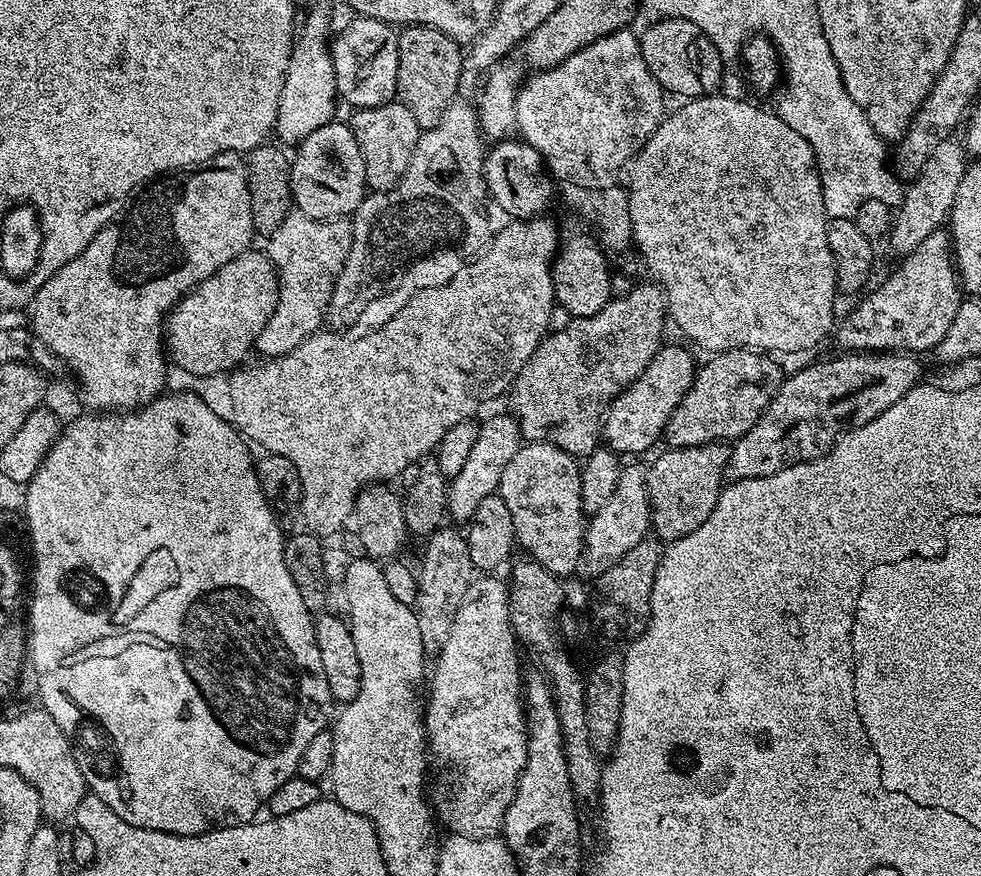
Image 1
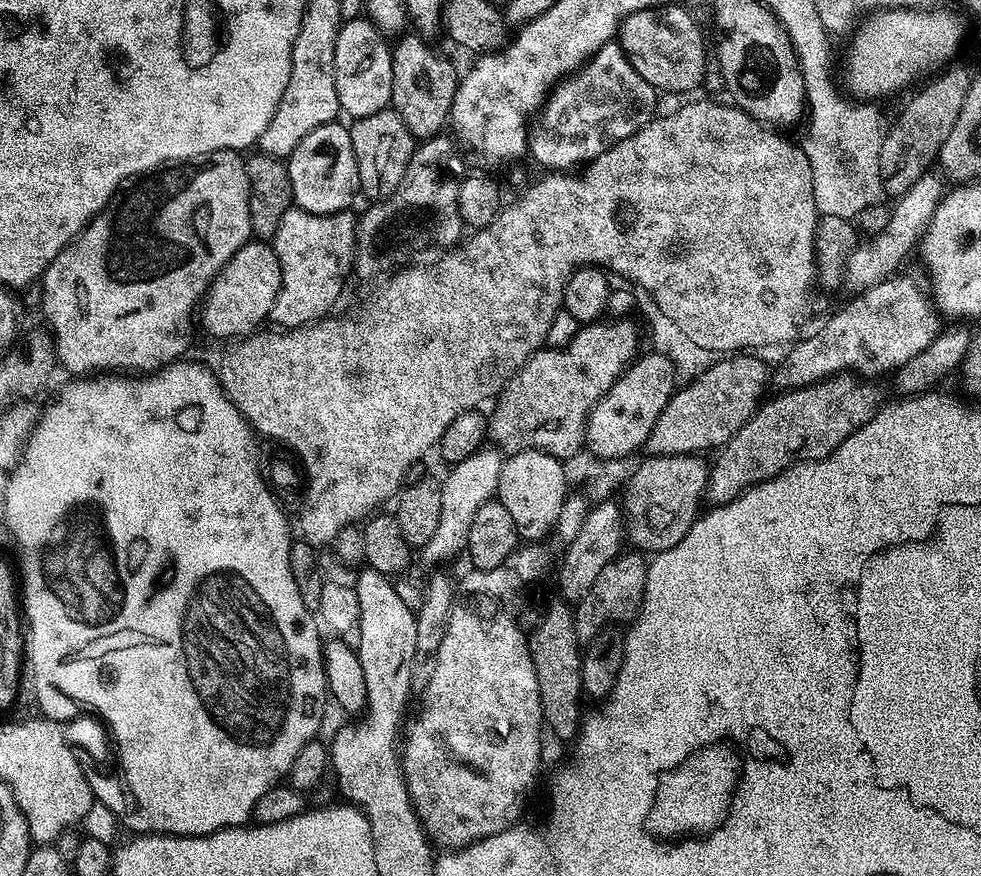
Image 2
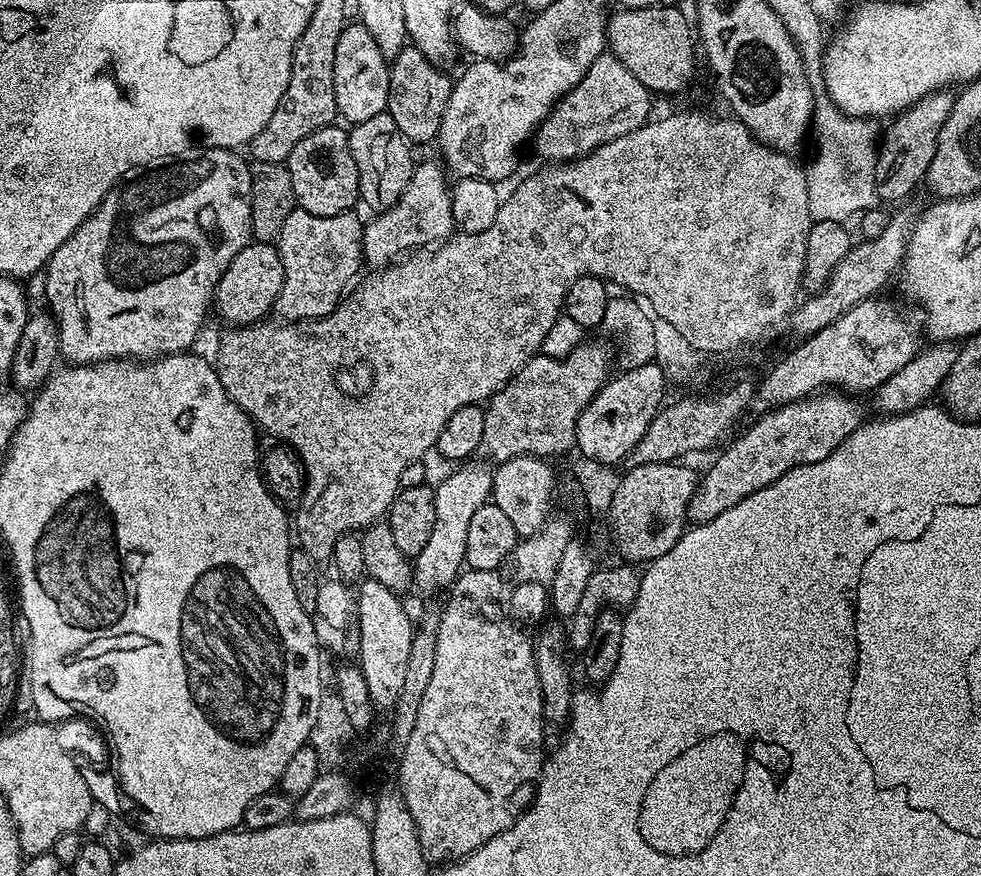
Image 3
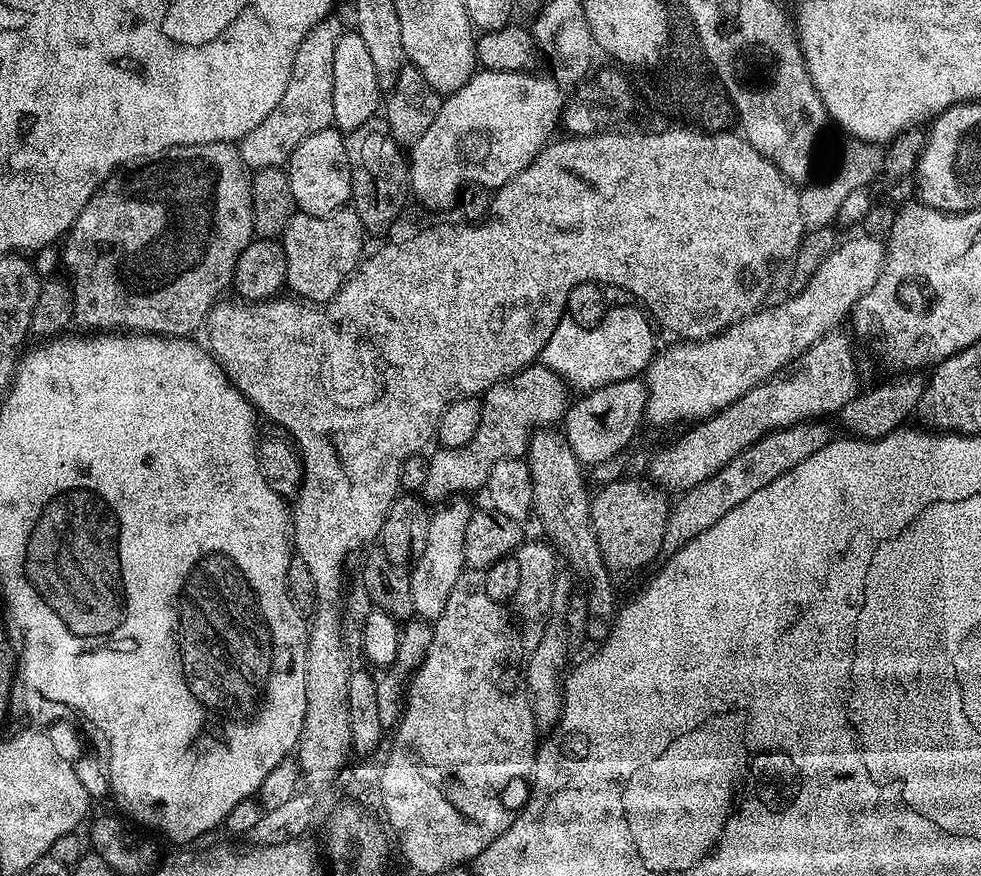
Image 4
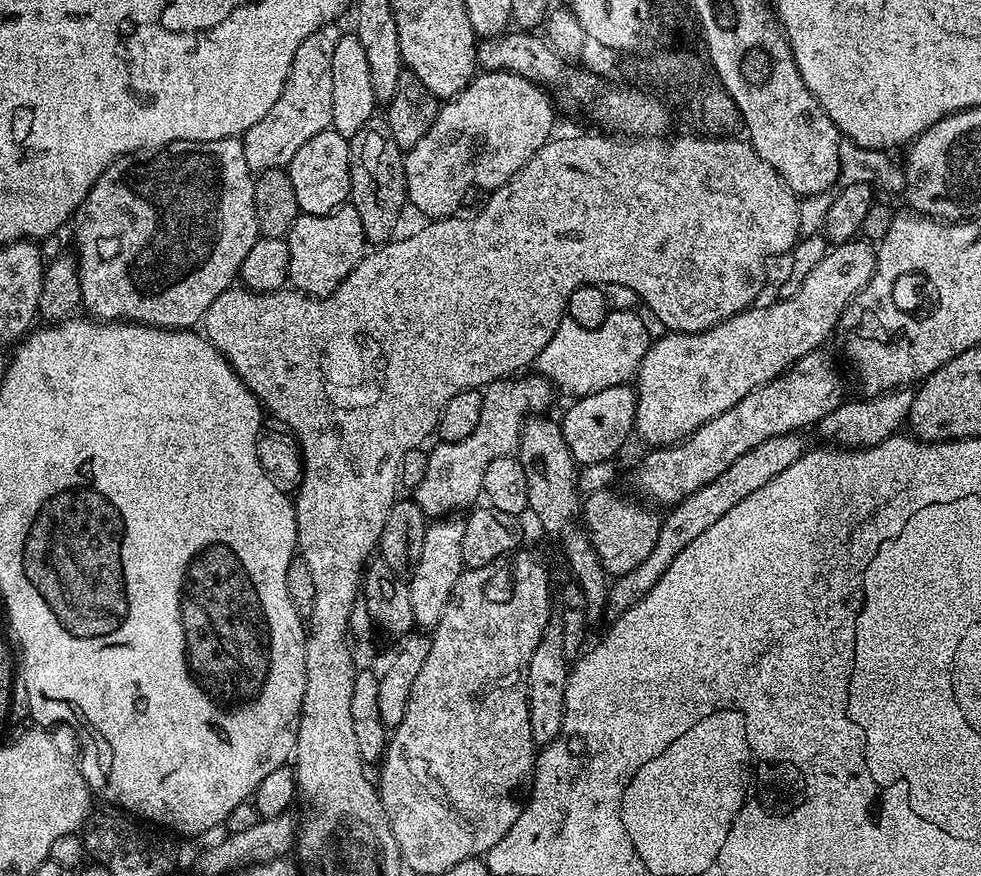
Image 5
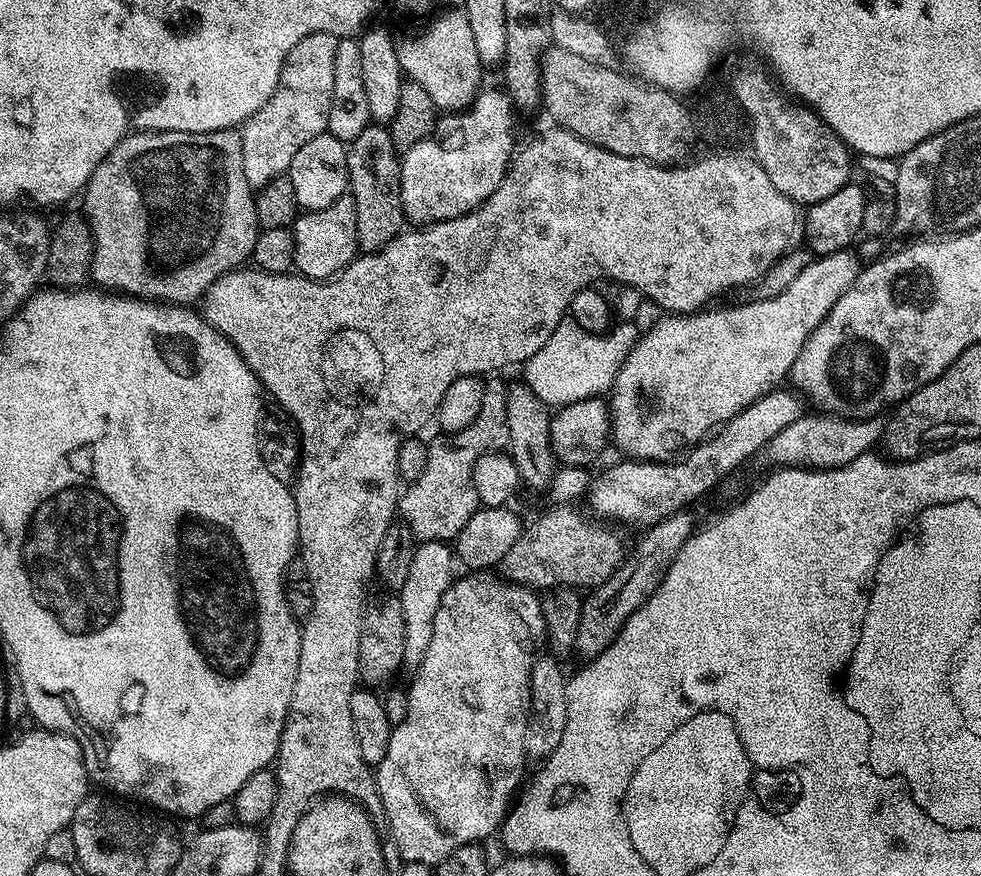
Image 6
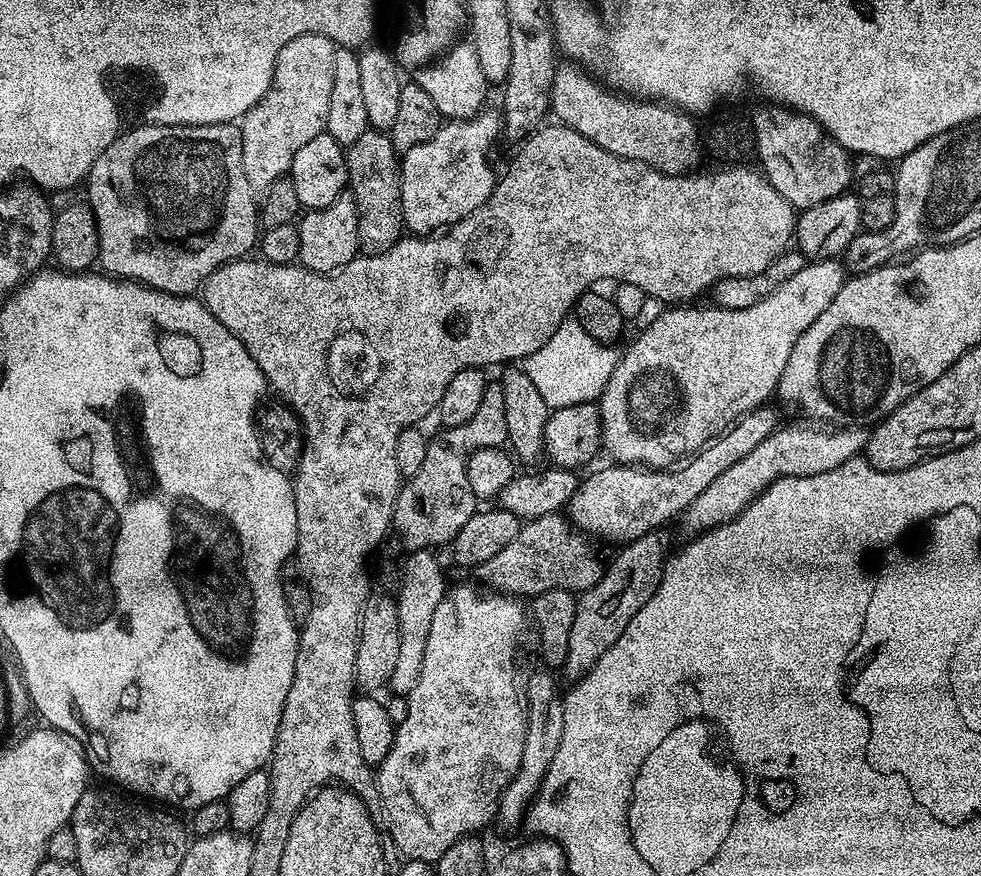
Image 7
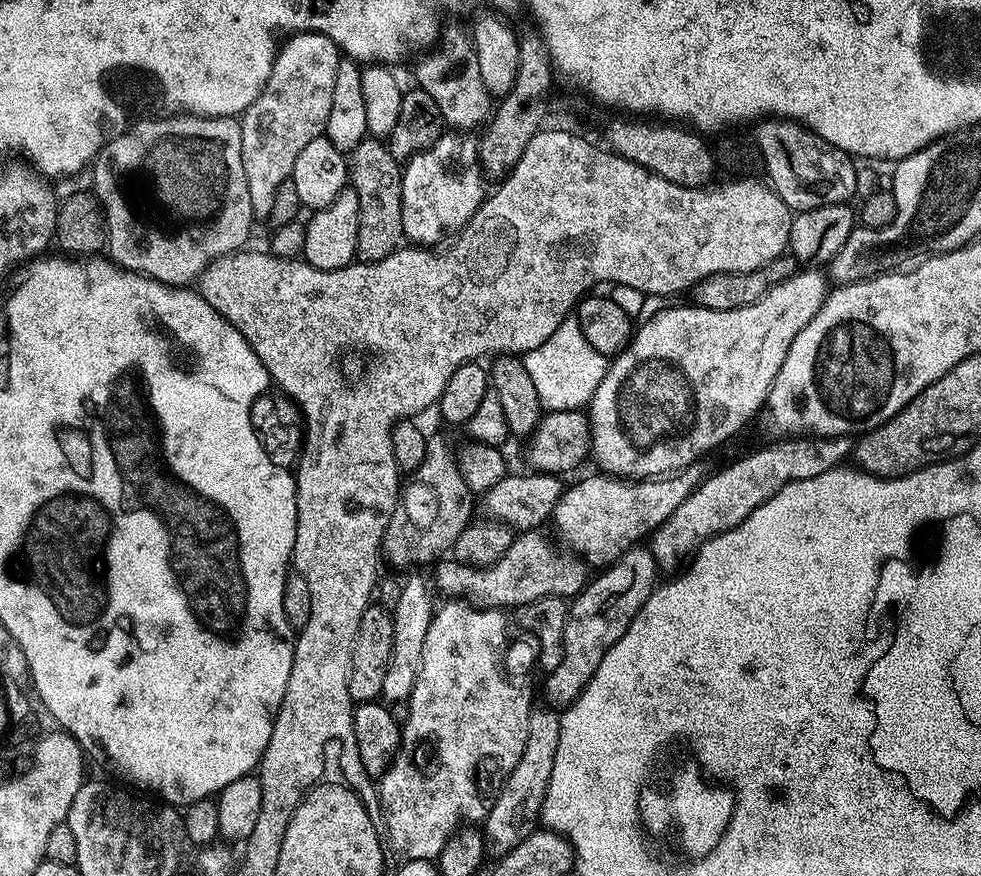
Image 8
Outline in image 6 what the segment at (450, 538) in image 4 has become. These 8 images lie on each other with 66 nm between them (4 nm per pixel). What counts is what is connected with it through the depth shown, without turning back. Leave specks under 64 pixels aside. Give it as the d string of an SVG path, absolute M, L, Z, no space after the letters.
M425 540L415 545L410 572L405 585L398 595L402 602L402 614L406 618L406 650L404 659L412 666L418 666L426 654L426 646L430 646L430 638L434 635L434 618L438 614L438 606L442 606L442 598L452 585L454 573L454 552L445 541Z

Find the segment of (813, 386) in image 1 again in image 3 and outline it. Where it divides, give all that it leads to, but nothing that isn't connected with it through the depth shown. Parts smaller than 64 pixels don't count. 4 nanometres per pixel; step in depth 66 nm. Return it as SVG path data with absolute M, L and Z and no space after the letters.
M821 390L804 400L761 411L760 417L741 436L733 435L723 445L724 453L709 466L705 476L703 473L699 477L688 503L689 521L692 524L710 522L718 518L722 510L730 510L730 506L738 506L742 498L762 490L762 486L778 482L778 478L792 468L830 458L830 454L865 423L864 408L856 400L859 399L855 395L840 390Z

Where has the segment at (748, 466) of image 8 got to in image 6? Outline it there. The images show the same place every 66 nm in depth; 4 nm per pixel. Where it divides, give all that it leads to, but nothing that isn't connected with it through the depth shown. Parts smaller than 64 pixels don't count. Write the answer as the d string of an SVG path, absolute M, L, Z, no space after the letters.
M802 414L782 434L774 434L768 445L767 455L772 455L780 466L795 466L798 468L841 468L854 458L873 451L881 443L885 421L880 416L870 416L867 420L854 420L850 416L835 414L819 414L808 416Z

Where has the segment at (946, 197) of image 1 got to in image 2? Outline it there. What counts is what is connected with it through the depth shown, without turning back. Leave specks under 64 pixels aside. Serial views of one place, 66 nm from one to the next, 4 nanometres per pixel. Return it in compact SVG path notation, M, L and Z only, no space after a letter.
M927 174L918 178L918 180L910 186L909 192L895 201L894 207L892 208L890 226L886 226L886 230L882 230L882 234L871 237L867 242L864 242L868 244L861 243L859 247L857 247L855 254L852 255L848 263L848 276L850 280L853 280L856 284L860 284L856 286L865 289L897 275L897 273L903 269L900 267L903 266L904 259L906 259L915 248L917 251L918 245L923 241L924 231L930 226L935 216L935 210L939 207L940 200L943 199L945 191L946 184L943 184L943 182L940 181L938 177L933 176L933 174Z

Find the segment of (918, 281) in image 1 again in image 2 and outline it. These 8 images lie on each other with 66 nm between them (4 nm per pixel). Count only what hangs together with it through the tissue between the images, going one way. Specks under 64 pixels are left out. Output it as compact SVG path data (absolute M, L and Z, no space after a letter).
M905 274L894 275L890 277L889 280L883 280L874 286L857 291L857 296L854 297L853 300L845 306L845 308L838 309L837 312L834 313L833 316L821 326L820 332L816 332L813 334L813 336L808 338L806 336L805 338L795 341L795 343L793 343L791 347L787 349L787 352L789 351L788 361L786 361L785 364L777 370L777 372L775 369L775 383L777 380L777 382L781 384L779 387L781 389L787 390L790 388L805 388L805 386L808 384L813 384L818 380L825 380L827 376L835 376L837 374L852 373L859 374L865 378L880 378L880 375L882 375L883 372L890 372L890 374L895 373L906 362L910 362L910 358L914 358L914 354L922 354L922 350L926 350L926 346L930 346L930 342L934 342L934 338L942 330L942 323L940 324L940 320L942 321L942 316L938 311L937 305L930 299L929 293L927 296L927 294L924 293L923 290L911 280L910 277L904 275Z

